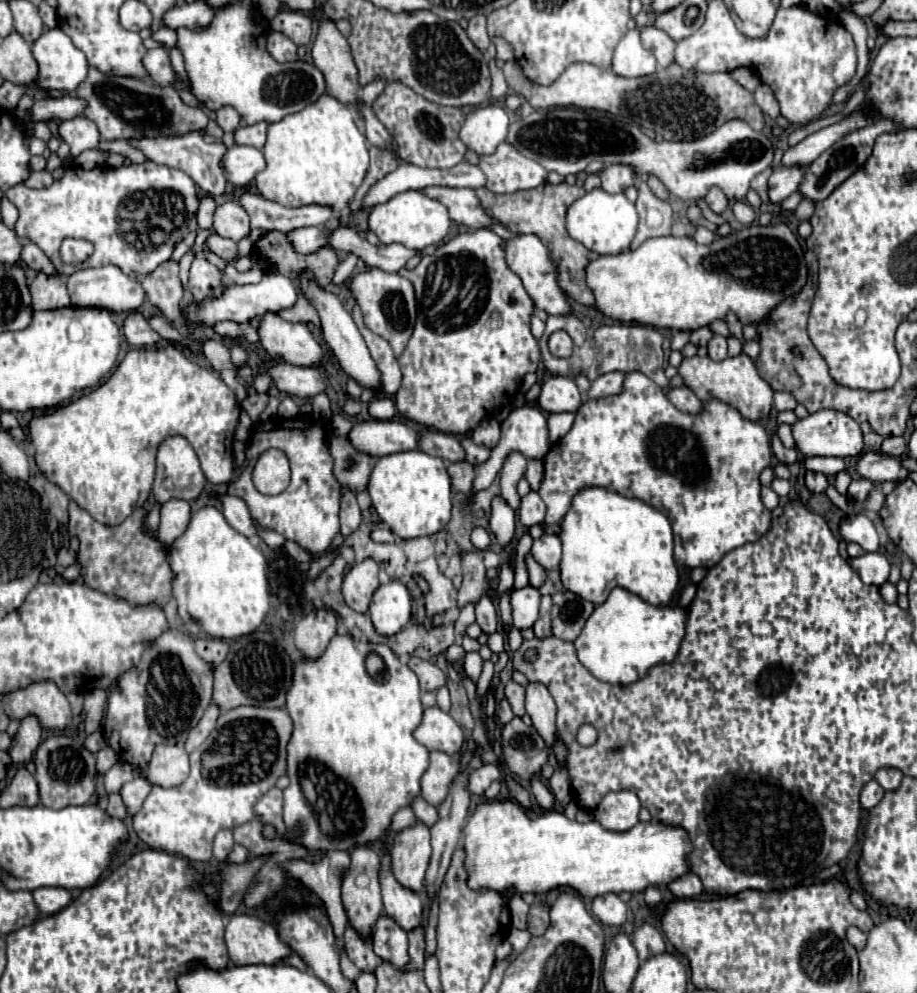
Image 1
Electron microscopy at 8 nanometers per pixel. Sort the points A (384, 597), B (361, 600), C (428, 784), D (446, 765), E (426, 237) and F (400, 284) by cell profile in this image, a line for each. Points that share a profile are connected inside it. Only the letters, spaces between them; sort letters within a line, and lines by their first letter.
A
B
C D
E
F

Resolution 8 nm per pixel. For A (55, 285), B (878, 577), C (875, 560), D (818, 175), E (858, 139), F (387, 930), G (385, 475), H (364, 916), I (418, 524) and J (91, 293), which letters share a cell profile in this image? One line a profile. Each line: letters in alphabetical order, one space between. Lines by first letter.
A
B C
D E
F
G I
H
J

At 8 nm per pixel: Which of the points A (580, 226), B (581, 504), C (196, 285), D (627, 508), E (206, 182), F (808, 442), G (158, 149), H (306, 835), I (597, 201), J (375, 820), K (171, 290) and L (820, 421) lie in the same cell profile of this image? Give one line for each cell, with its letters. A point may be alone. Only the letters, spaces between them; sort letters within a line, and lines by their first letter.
A I
B D
C
E G
F L
H J
K

